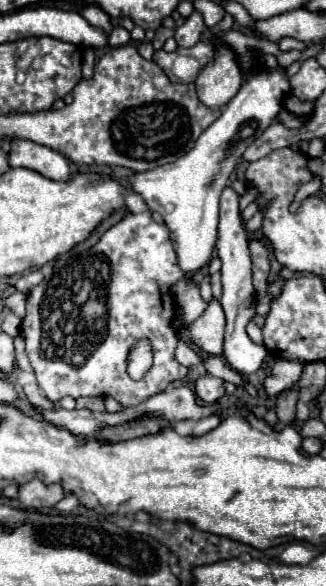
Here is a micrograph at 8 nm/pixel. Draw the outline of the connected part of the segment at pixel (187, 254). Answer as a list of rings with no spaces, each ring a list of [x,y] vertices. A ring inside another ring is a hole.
[[[286,68],[260,70],[242,84],[240,92],[226,104],[220,118],[214,124],[210,124],[210,128],[198,138],[196,146],[188,154],[184,154],[180,160],[172,164],[164,164],[160,168],[130,176],[128,184],[132,192],[140,194],[150,210],[160,212],[164,216],[164,222],[170,228],[170,236],[180,260],[180,268],[184,268],[186,276],[194,276],[202,266],[206,266],[216,246],[220,194],[226,188],[226,182],[232,170],[236,168],[236,162],[240,160],[242,152],[254,140],[254,136],[238,140],[242,124],[246,122],[254,126],[256,136],[260,136],[274,122],[274,118],[284,106],[284,96],[288,94],[290,84]]]

